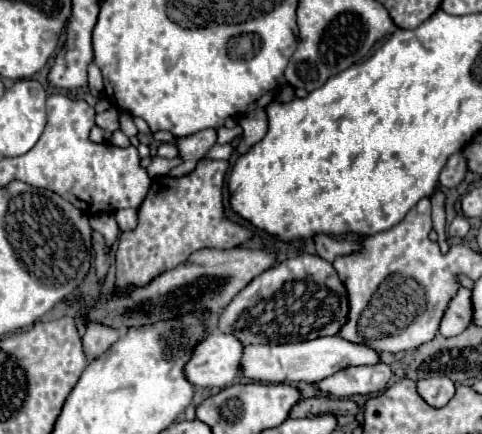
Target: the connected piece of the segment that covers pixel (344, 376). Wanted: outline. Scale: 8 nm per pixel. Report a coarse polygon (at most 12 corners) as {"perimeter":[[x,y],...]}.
{"perimeter":[[346,367],[316,385],[334,397],[380,393],[390,367]]}

